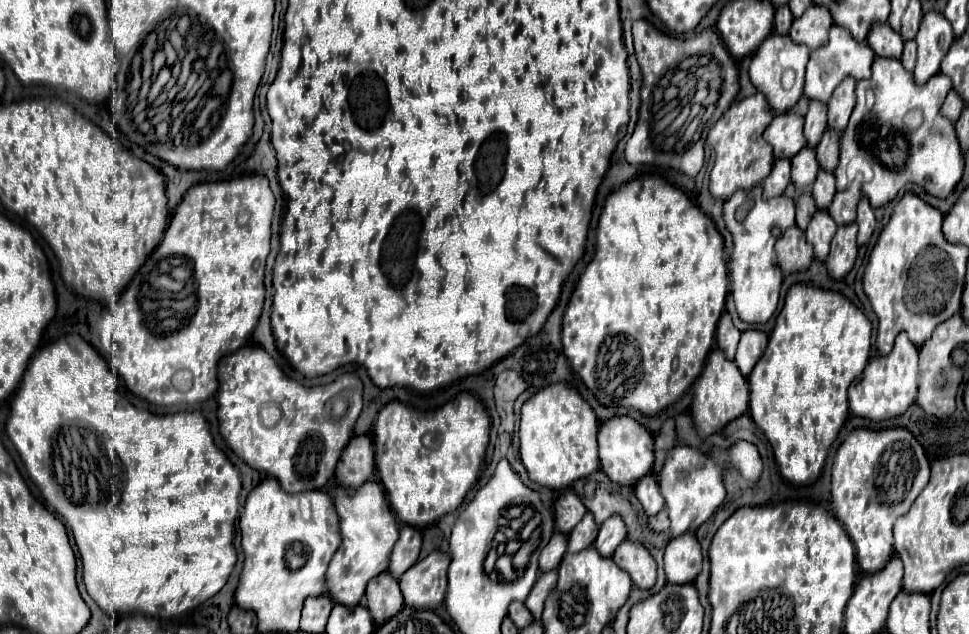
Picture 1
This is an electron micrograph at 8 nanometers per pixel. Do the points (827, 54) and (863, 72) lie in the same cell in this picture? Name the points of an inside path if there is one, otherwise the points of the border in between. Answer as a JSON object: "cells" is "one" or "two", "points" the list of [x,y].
{"cells":"one","points":[[845,62]]}

